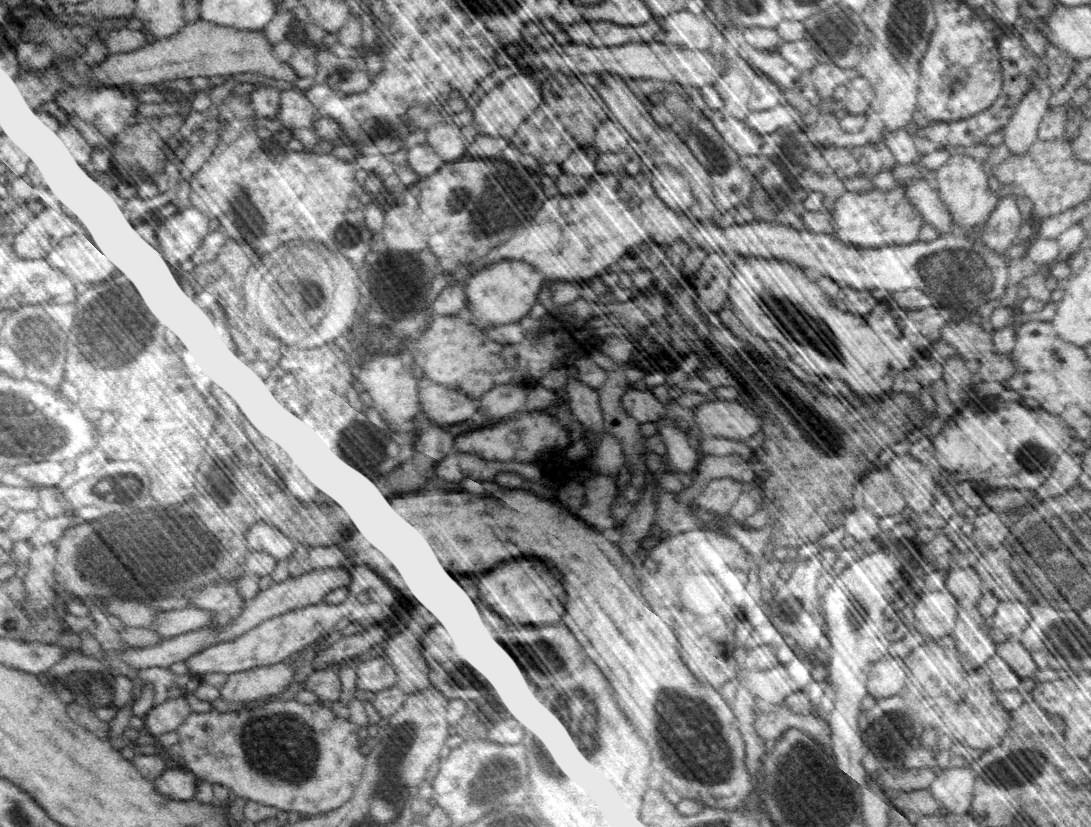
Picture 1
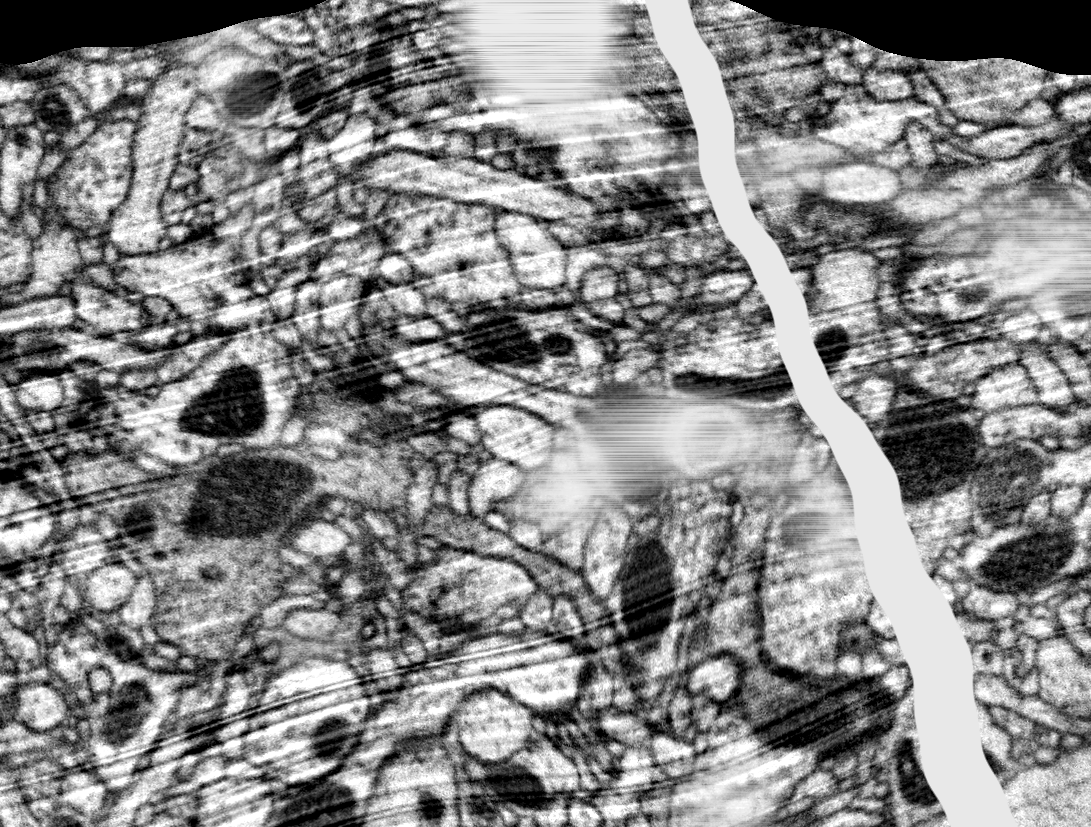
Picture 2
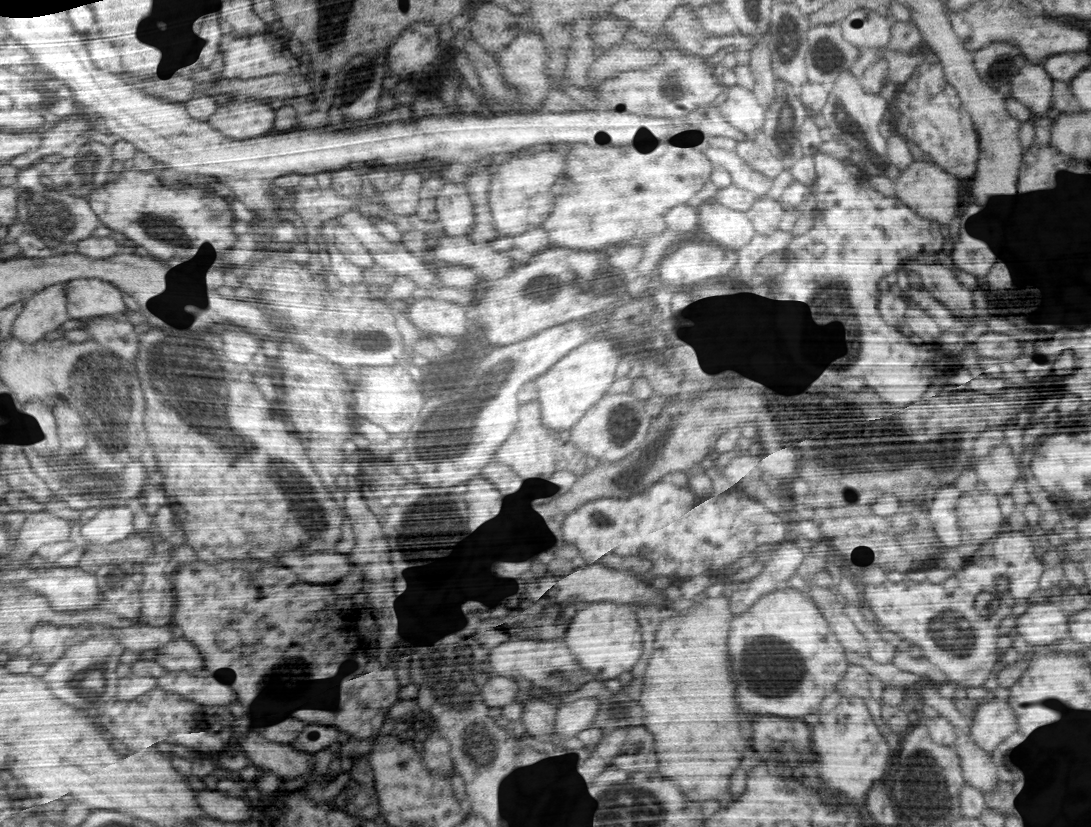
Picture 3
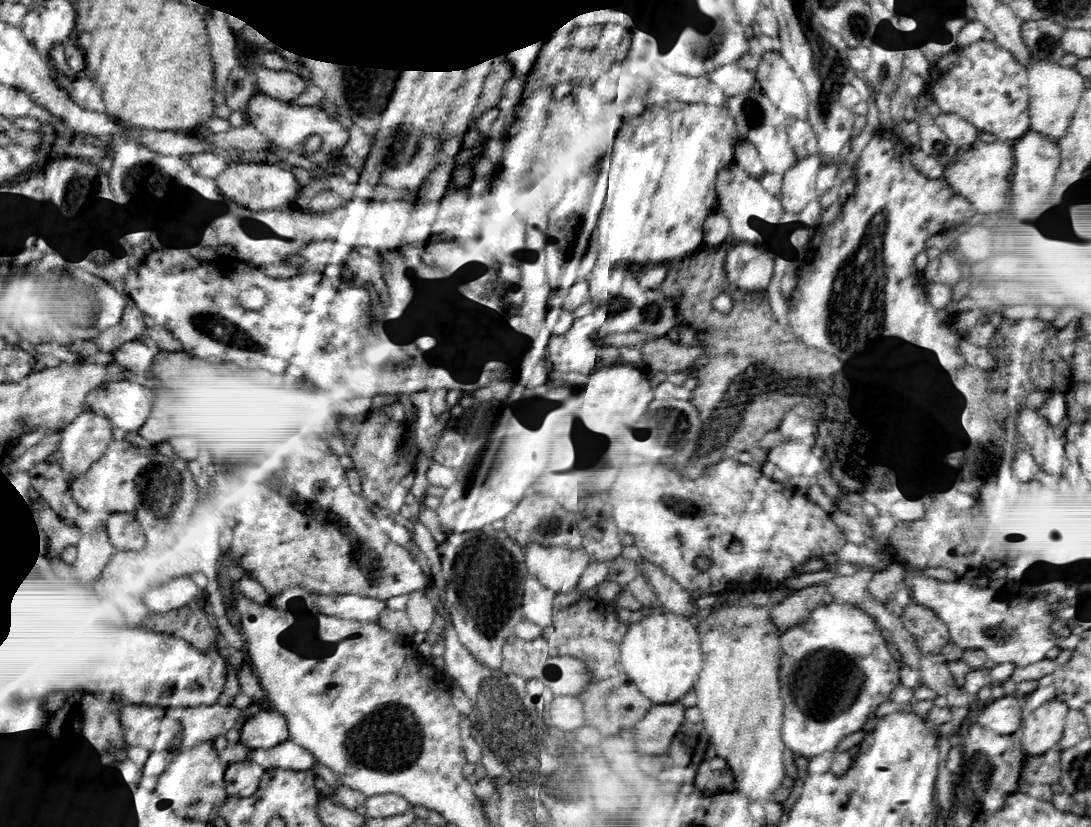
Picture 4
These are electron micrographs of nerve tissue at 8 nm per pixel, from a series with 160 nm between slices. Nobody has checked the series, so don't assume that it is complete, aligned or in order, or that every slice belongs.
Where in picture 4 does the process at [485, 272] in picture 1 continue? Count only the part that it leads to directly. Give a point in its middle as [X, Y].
[612, 397]

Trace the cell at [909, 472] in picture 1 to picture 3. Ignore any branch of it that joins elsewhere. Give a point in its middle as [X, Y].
[999, 473]

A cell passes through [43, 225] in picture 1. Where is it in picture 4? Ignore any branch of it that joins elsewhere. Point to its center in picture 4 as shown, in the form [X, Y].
[85, 440]

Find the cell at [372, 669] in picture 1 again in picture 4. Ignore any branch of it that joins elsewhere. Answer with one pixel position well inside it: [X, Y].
[567, 715]

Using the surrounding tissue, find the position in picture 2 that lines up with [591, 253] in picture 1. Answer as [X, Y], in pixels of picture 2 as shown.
[422, 385]

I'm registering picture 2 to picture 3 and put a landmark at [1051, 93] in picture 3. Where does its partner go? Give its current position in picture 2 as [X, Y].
[13, 148]

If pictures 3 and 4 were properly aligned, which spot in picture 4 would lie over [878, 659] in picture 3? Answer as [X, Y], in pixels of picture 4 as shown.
[936, 661]

